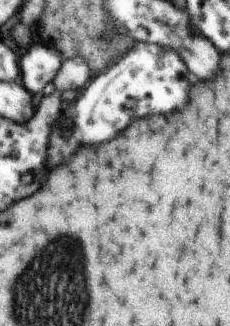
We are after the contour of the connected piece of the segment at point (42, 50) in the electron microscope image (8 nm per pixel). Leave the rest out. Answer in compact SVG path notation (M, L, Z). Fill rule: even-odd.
M32 43L19 62L20 81L35 97L42 94L42 89L53 81L63 59L55 48L40 43Z

